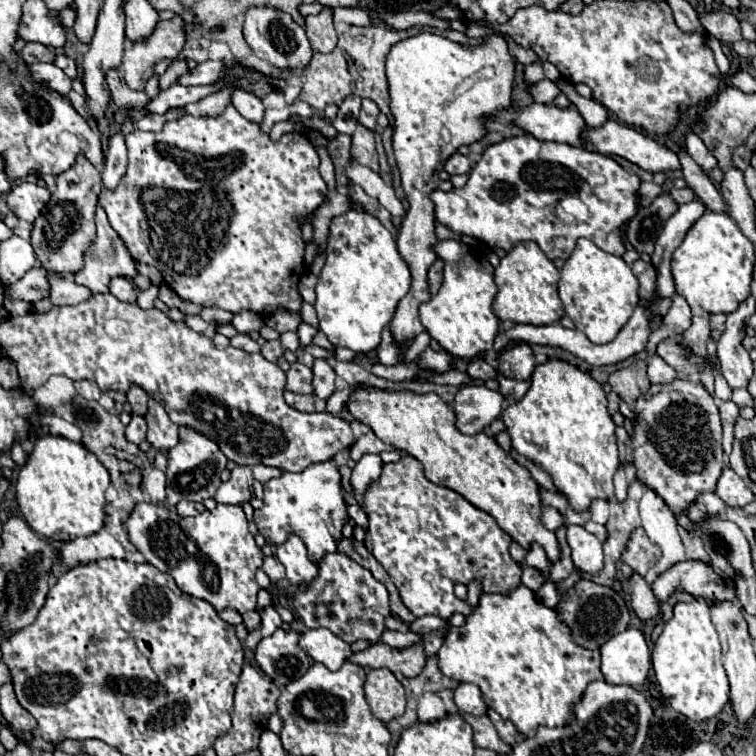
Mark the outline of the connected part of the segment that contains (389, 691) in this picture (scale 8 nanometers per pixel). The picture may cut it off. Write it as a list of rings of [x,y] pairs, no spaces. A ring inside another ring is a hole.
[[[368,668],[366,672],[368,678],[364,690],[372,714],[382,722],[390,722],[392,718],[402,716],[406,706],[406,694],[404,686],[396,680],[396,676],[386,668]]]

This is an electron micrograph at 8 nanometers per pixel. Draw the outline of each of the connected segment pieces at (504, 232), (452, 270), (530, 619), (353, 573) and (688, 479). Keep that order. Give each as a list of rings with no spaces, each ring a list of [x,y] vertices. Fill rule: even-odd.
[[[516,136],[516,138],[508,138],[498,144],[488,146],[484,150],[480,162],[470,170],[466,186],[452,188],[450,192],[442,192],[438,188],[438,190],[430,192],[430,200],[434,202],[436,220],[456,234],[474,236],[478,240],[484,240],[488,246],[502,248],[506,252],[512,250],[518,242],[532,240],[542,248],[542,252],[550,260],[556,260],[556,258],[568,260],[578,238],[588,238],[600,250],[604,250],[608,254],[614,254],[614,256],[624,254],[618,226],[626,224],[638,212],[638,186],[640,186],[638,176],[624,170],[610,156],[590,152],[586,148],[574,148],[570,144],[542,142],[542,140],[536,140],[534,136]],[[592,178],[600,178],[600,182],[604,186],[596,186],[596,184],[590,186],[588,182]],[[566,196],[578,196],[586,204],[588,218],[584,222],[566,224],[566,222],[558,220],[554,206]]]
[[[440,240],[432,250],[444,262],[444,280],[438,294],[420,306],[420,322],[446,352],[474,360],[480,352],[492,350],[498,334],[498,318],[492,312],[492,300],[498,292],[494,284],[494,268],[484,254],[460,240]]]
[[[526,586],[510,594],[482,594],[466,624],[448,630],[438,666],[458,682],[476,684],[488,708],[510,720],[524,736],[534,736],[538,726],[572,724],[572,706],[590,682],[602,680],[600,652],[574,644],[570,628]]]
[[[340,552],[326,554],[322,558],[322,562],[318,564],[318,576],[310,586],[288,586],[288,594],[292,596],[290,606],[294,614],[298,614],[298,618],[308,628],[328,628],[350,644],[356,640],[378,642],[380,634],[386,630],[384,620],[386,616],[390,616],[386,588],[378,580],[374,580],[374,576],[366,568],[358,566],[354,560]]]
[[[676,378],[670,384],[650,386],[632,406],[634,432],[630,436],[636,478],[654,490],[674,516],[686,514],[698,494],[714,492],[722,474],[722,424],[714,398],[698,382]]]

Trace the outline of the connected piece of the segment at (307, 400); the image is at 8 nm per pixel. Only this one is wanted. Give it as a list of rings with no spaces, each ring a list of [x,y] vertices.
[[[286,390],[286,392],[284,392],[284,398],[286,398],[286,402],[288,402],[290,406],[294,406],[294,408],[300,410],[300,412],[314,412],[314,396],[312,396],[312,394],[302,396],[302,394],[294,394],[294,392]]]

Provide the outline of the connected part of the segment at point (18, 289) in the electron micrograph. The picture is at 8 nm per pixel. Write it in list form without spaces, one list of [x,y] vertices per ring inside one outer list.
[[[34,266],[24,278],[20,278],[16,284],[12,284],[8,288],[8,294],[12,298],[20,298],[26,300],[30,304],[48,298],[50,294],[50,272],[42,270],[42,266]]]

